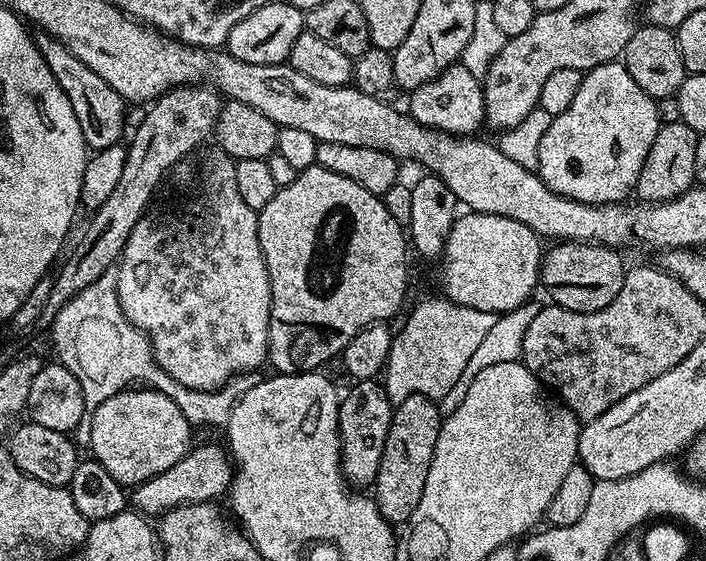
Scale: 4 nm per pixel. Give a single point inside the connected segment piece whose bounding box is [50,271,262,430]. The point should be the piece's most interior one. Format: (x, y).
(94, 340)

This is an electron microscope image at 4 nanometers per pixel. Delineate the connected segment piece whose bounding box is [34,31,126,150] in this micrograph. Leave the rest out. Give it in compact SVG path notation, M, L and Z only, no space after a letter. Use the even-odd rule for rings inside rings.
M37 31L34 39L46 66L50 66L50 74L58 78L66 98L70 98L70 106L74 106L74 118L78 118L78 126L82 126L82 138L88 143L89 149L95 150L121 143L120 135L124 132L124 107L126 101L110 86L110 82L102 82L86 62L78 62L58 38L48 32Z

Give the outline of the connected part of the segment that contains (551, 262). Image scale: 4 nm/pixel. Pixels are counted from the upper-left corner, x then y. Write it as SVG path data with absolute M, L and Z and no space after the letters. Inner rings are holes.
M556 242L553 248L543 253L540 261L540 284L548 287L548 300L557 304L559 308L574 310L575 312L593 312L602 310L610 302L614 302L614 294L622 290L626 263L619 251L606 248L603 244L581 244L579 242Z

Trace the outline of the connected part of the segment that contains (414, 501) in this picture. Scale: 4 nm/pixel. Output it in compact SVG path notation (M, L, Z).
M414 394L410 398L406 398L406 402L395 405L392 409L390 430L386 434L386 446L382 446L382 462L378 466L376 475L374 499L382 518L386 518L393 526L406 525L408 519L414 514L414 508L418 505L423 487L426 485L431 459L434 458L435 443L438 442L441 421L437 401L428 400L422 394Z

